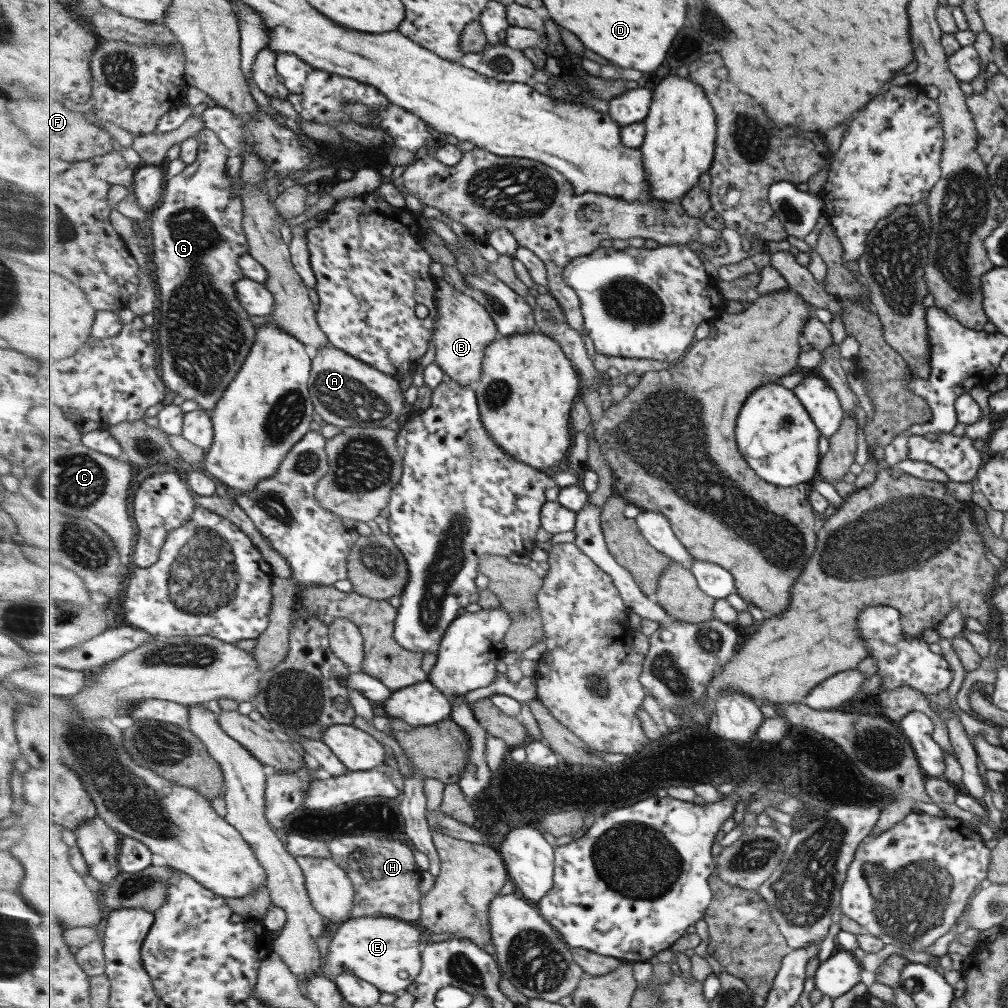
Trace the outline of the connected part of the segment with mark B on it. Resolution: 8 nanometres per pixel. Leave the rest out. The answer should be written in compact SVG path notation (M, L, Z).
M443 277L437 283L438 317L433 338L436 362L446 372L447 377L469 386L483 374L483 358L487 347L503 336L491 313L475 297L468 292L455 290L455 286L448 284Z

